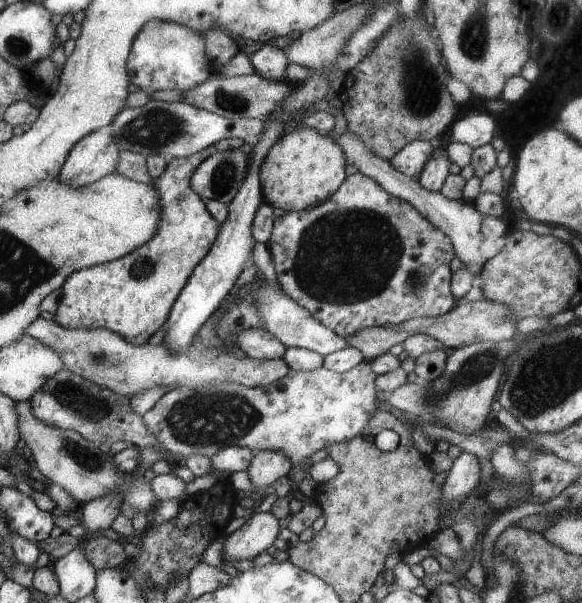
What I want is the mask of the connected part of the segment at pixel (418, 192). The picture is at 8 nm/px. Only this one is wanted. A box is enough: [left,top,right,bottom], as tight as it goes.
[325,127,487,278]

